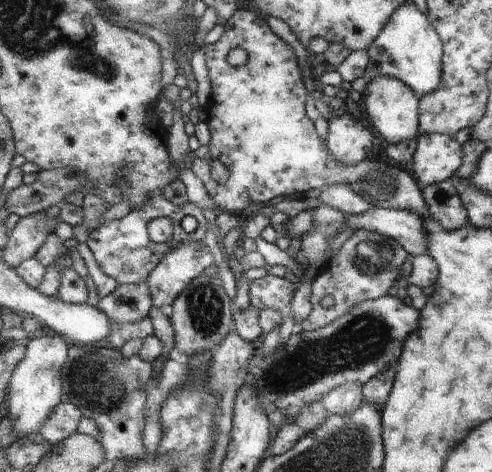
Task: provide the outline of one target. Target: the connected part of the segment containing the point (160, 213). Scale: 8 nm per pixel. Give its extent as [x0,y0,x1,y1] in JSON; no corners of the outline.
[86,194,211,285]

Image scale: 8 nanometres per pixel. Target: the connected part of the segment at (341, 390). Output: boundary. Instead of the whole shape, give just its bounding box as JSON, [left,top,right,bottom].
[322,382,366,414]

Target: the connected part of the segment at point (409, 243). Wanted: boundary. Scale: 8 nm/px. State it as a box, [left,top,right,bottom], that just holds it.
[347,208,429,256]

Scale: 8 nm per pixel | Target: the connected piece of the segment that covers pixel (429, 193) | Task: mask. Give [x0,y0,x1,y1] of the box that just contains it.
[423,180,470,230]

